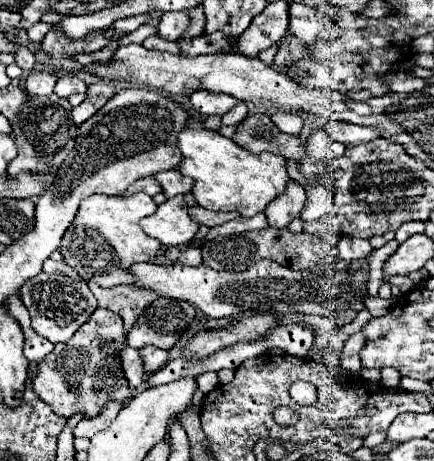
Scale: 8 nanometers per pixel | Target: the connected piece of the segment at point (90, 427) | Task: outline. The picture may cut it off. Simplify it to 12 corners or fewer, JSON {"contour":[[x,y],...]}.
{"contour":[[108,403],[94,419],[82,419],[74,437],[90,439],[116,419],[120,403]]}

